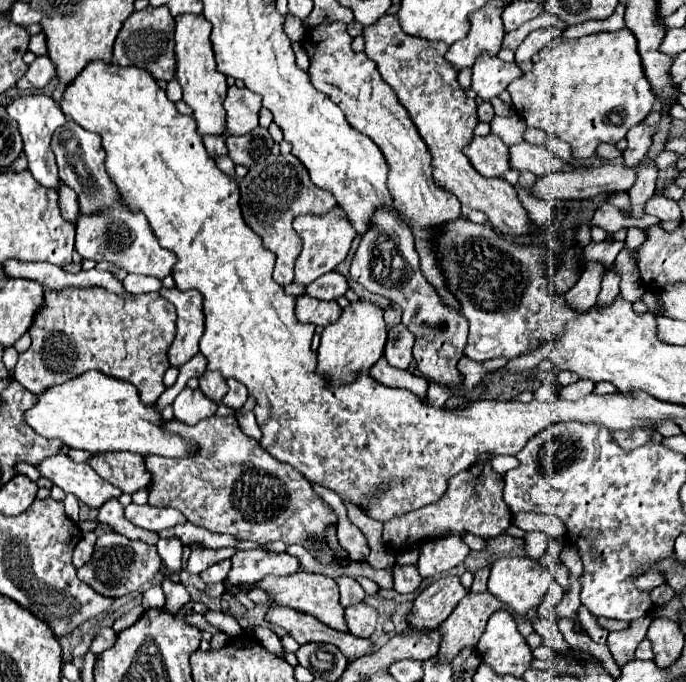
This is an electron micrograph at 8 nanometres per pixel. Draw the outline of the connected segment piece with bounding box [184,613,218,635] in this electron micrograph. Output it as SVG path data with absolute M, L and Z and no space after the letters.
M200 613L186 615L184 619L186 619L188 623L192 623L192 625L200 625L200 627L202 627L202 631L210 631L212 635L216 635L216 633L218 633L218 629L216 629L216 627L212 627L212 625L208 625L208 623L206 623L206 619L204 619Z

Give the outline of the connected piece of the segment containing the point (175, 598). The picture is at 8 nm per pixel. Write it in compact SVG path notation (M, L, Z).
M168 577L162 583L162 591L166 595L166 607L164 609L168 609L168 613L174 613L176 615L178 609L182 609L190 601L188 591L180 583L170 583Z

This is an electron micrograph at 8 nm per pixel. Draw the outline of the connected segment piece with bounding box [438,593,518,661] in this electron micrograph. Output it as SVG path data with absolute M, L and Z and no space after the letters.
M468 593L456 605L452 615L440 625L442 645L438 655L444 661L452 661L454 655L458 655L464 647L474 649L480 635L486 629L486 621L494 611L500 609L508 611L514 619L518 619L518 615L512 609L504 607L504 603L500 603L490 593Z

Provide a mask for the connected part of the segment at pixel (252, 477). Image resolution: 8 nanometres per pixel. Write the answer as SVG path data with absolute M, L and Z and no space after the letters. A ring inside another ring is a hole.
M214 415L198 425L186 425L172 419L166 423L166 429L194 439L198 443L198 451L188 459L166 459L156 455L146 457L146 467L152 473L148 505L174 507L190 523L212 533L226 533L260 545L272 541L304 545L312 557L324 565L352 563L350 559L336 557L326 543L326 529L338 521L334 509L318 493L314 493L312 485L304 475L300 475L300 471L274 459L256 439L244 435L236 417ZM312 541L320 541L320 549L314 549Z

